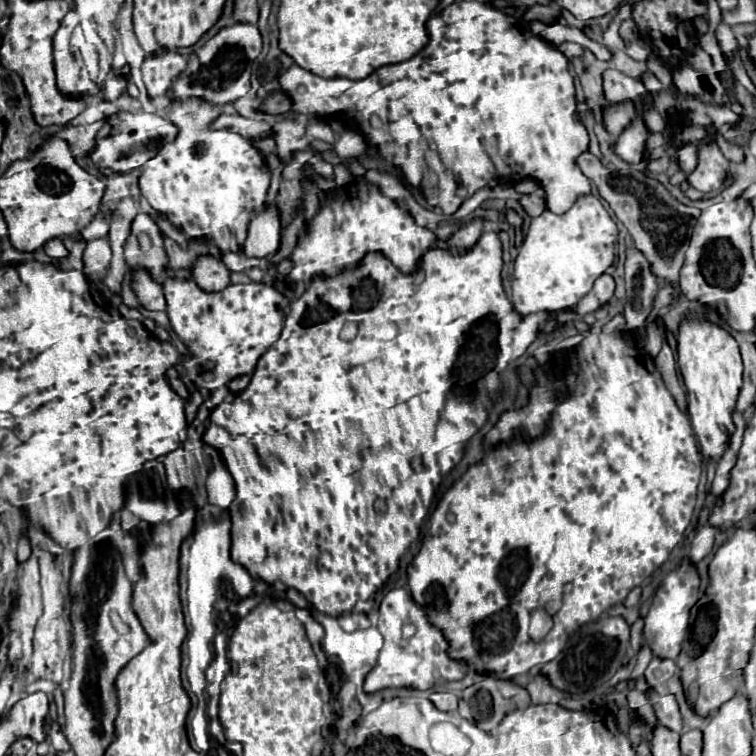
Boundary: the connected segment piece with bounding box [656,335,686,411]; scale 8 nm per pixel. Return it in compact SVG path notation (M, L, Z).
M664 335L664 343L662 343L662 351L658 353L656 357L656 369L660 371L664 383L666 383L666 389L672 393L676 405L686 411L686 393L678 381L678 375L676 375L676 359L674 359L674 353L666 341L666 335Z

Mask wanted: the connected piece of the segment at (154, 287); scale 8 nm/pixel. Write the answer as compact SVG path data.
M134 271L134 291L140 305L148 311L164 311L166 299L162 293L162 285L154 283L146 271Z

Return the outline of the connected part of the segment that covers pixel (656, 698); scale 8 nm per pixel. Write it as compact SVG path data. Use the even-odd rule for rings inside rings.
M650 689L648 697L654 703L660 725L680 733L682 731L682 715L680 715L680 709L678 709L678 703L676 703L674 695L670 695L670 693L660 695L656 689Z

